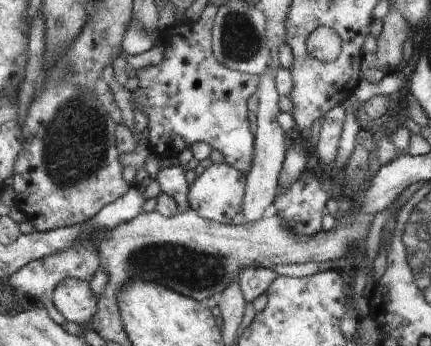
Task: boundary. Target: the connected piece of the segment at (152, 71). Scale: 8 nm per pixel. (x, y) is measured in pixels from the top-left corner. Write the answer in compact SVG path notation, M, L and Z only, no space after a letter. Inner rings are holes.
M196 21L193 25L181 24L163 31L166 60L161 65L145 66L138 70L139 85L133 95L132 107L148 117L148 145L157 155L160 156L164 149L166 157L168 153L178 155L196 141L205 142L223 154L226 163L248 175L253 169L257 142L255 132L250 131L246 101L252 93L256 93L260 75L244 74L218 62L213 51L213 28L214 21Z

